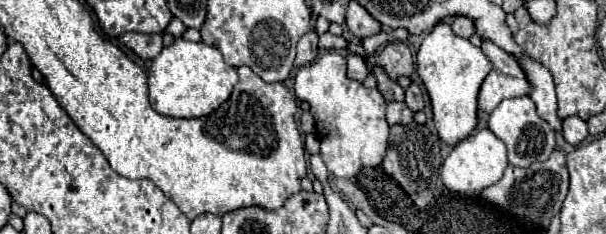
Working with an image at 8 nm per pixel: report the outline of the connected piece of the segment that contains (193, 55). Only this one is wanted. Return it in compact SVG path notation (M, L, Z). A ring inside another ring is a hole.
M175 39L173 45L153 59L149 67L149 101L151 107L169 117L203 117L223 105L237 83L237 71L223 61L219 49L205 43Z

